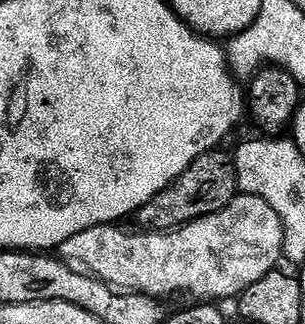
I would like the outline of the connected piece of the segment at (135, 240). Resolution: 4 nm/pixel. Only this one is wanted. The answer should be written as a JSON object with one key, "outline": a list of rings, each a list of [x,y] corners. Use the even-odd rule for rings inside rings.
{"outline":[[[240,193],[217,213],[206,214],[182,228],[122,230],[123,228],[122,225],[112,224],[94,226],[85,232],[77,232],[77,236],[65,240],[65,244],[61,247],[62,257],[86,273],[108,282],[116,290],[147,294],[160,300],[167,300],[170,294],[188,294],[191,300],[219,300],[215,298],[235,300],[245,292],[245,288],[249,288],[249,284],[257,284],[261,276],[276,269],[284,261],[281,216],[277,216],[277,212],[273,212],[273,208],[265,204],[265,200],[252,194]]]}

